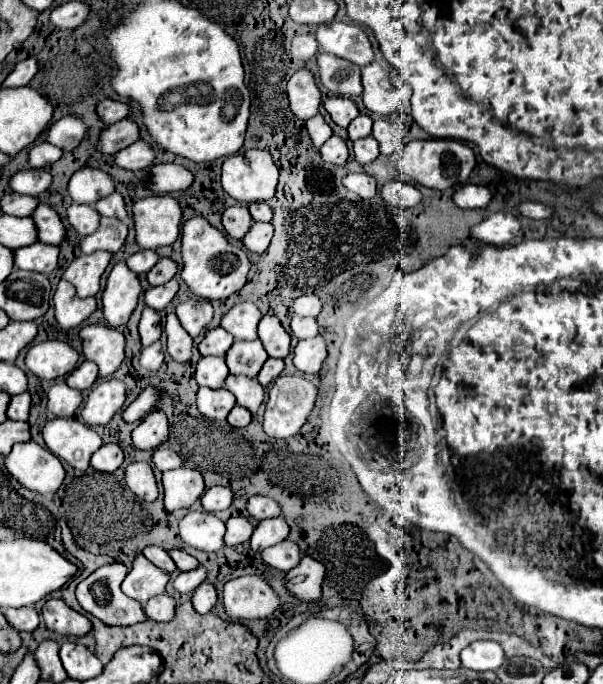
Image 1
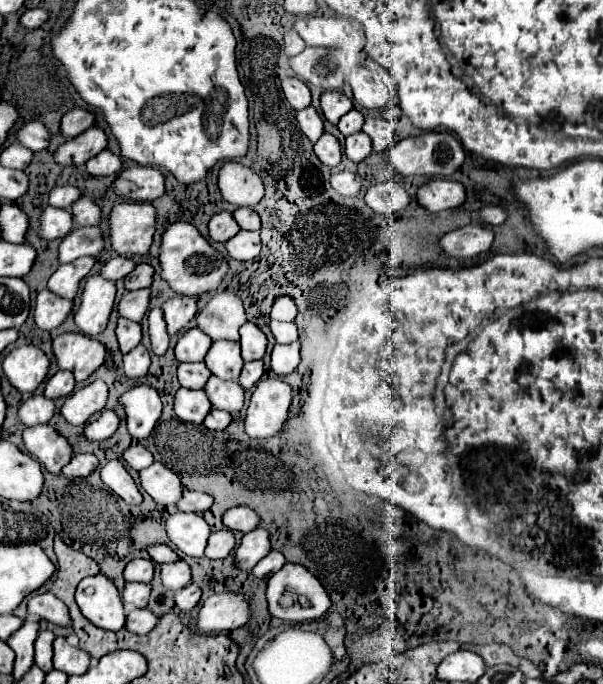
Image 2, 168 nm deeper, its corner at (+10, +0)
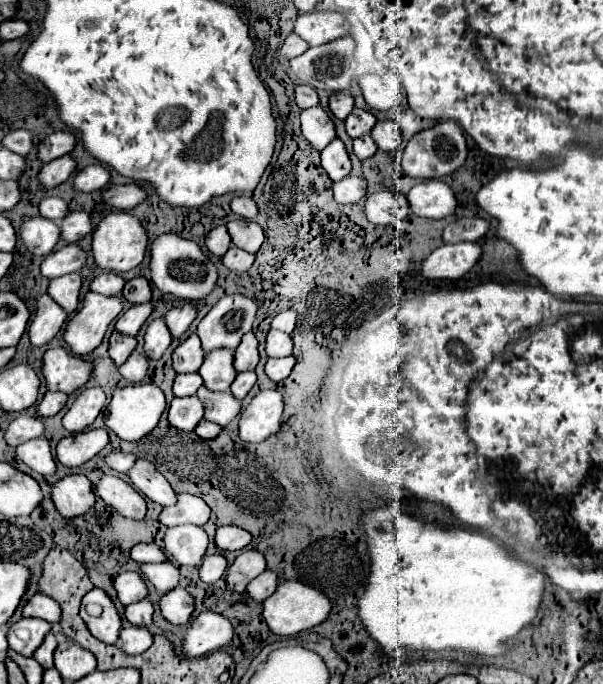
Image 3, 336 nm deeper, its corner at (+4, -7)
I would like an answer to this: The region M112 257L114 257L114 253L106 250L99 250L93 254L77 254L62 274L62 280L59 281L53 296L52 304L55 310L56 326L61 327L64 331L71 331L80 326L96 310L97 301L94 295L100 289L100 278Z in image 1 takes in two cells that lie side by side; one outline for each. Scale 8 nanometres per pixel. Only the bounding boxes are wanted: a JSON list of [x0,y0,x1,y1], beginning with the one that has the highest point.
[[62,250,114,298],[52,280,96,331]]

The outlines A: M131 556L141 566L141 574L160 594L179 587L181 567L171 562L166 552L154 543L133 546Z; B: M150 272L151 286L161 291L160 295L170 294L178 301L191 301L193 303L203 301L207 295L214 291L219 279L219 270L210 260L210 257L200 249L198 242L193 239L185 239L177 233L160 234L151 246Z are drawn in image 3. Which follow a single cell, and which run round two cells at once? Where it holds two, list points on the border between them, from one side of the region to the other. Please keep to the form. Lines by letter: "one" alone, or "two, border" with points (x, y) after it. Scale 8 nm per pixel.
A: two, border (170, 562), (142, 563), (140, 565)
B: one

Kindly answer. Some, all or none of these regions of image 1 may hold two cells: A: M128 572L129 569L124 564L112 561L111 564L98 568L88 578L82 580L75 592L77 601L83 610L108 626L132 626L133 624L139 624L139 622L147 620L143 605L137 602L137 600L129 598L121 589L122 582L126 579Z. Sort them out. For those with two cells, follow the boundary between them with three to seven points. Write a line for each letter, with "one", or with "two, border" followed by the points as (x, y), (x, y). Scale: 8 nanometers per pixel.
A: one

